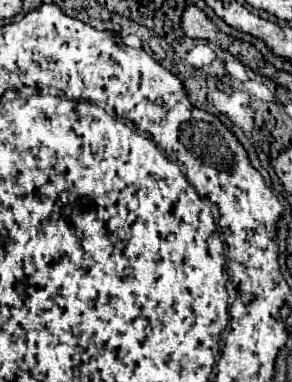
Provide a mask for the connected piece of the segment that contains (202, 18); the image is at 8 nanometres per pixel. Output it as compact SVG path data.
M191 5L187 7L187 11L183 13L183 19L181 19L181 27L185 31L187 37L193 37L193 39L205 39L205 41L211 41L211 43L217 43L219 47L229 43L229 39L225 39L227 35L219 31L219 27L213 23L213 19L209 19L199 7Z

